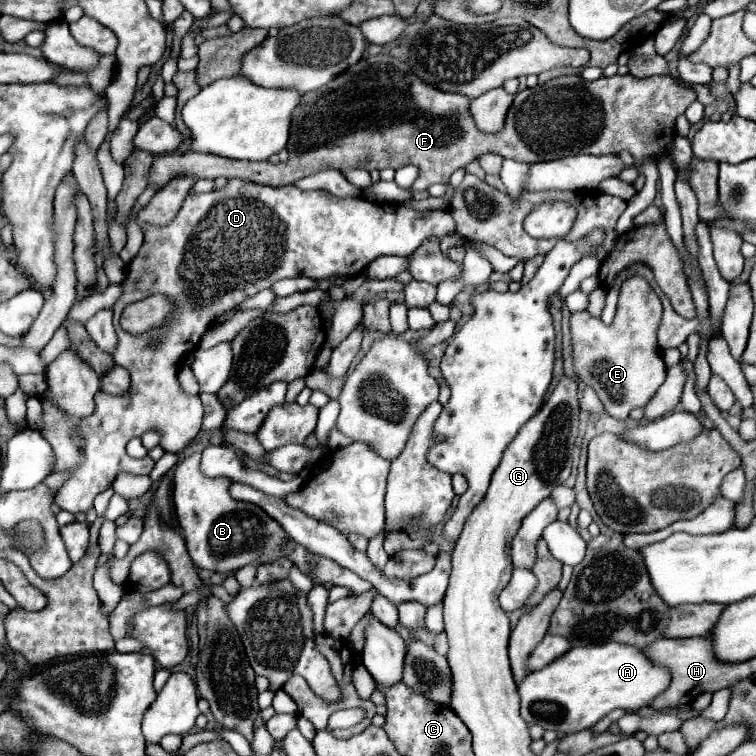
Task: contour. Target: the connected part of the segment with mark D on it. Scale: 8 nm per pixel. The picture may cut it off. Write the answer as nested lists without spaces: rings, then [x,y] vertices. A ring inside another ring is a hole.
[[[229,178],[221,190],[199,196],[189,194],[169,226],[147,230],[139,254],[127,266],[125,294],[113,306],[113,324],[119,338],[113,358],[129,370],[129,390],[123,396],[99,390],[95,394],[97,408],[87,418],[59,412],[49,390],[41,398],[41,436],[53,448],[53,470],[69,470],[69,478],[61,486],[61,492],[57,492],[55,504],[73,514],[87,512],[95,496],[109,488],[119,472],[149,474],[155,462],[148,455],[139,460],[131,458],[125,446],[131,438],[151,428],[161,432],[161,448],[165,452],[183,450],[199,434],[203,404],[199,396],[191,396],[181,388],[177,374],[185,356],[199,346],[201,336],[213,324],[215,314],[231,310],[245,296],[255,296],[283,278],[309,276],[321,280],[329,276],[357,276],[375,256],[407,258],[425,238],[443,238],[447,232],[455,232],[455,222],[447,210],[417,212],[393,204],[373,204],[363,198],[341,200],[323,190],[301,192],[293,184],[271,188]],[[143,272],[155,272],[157,276],[147,292],[137,288]],[[155,292],[177,302],[175,320],[141,336],[123,332],[119,326],[123,308]],[[75,430],[85,438],[83,452],[71,442]]]

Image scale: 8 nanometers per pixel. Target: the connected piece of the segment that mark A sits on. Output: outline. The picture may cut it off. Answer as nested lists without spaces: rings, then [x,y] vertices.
[[[605,642],[605,644],[591,644],[591,646],[575,646],[559,660],[553,660],[543,670],[531,672],[519,686],[521,698],[521,716],[527,724],[541,722],[545,730],[557,730],[559,734],[579,732],[585,728],[593,728],[603,716],[607,716],[615,708],[623,710],[641,710],[649,706],[661,692],[667,690],[671,682],[671,674],[665,666],[651,662],[651,658],[643,652],[643,648],[619,642]]]

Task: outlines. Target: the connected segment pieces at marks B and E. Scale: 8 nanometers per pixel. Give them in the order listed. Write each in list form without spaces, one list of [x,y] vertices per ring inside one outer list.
[[[195,454],[181,460],[175,468],[175,490],[173,502],[179,526],[183,528],[183,536],[187,542],[187,550],[191,560],[207,570],[229,574],[245,564],[263,564],[287,556],[287,534],[271,516],[267,516],[259,506],[241,502],[231,498],[229,486],[233,484],[225,476],[209,478],[201,474],[199,462],[195,464]]]
[[[633,276],[621,288],[617,314],[611,326],[593,318],[589,312],[571,314],[573,370],[581,384],[591,384],[591,388],[595,388],[607,414],[617,420],[625,420],[633,408],[643,408],[665,380],[665,362],[655,342],[661,312],[661,300],[651,286],[641,276]]]

